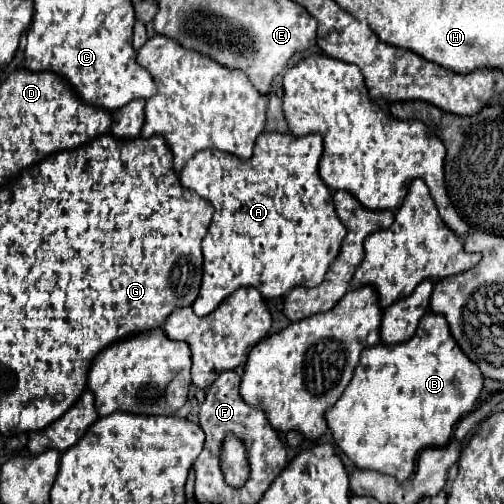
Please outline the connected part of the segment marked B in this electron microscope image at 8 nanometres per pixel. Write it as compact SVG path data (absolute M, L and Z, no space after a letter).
M427 313L413 339L397 345L379 343L361 353L361 365L355 367L349 387L341 399L325 411L325 421L333 433L335 445L359 467L373 469L395 477L397 481L409 479L415 469L417 455L427 447L443 447L453 435L455 423L471 413L479 401L483 389L483 375L469 357L461 353L449 333L449 325L443 315Z

